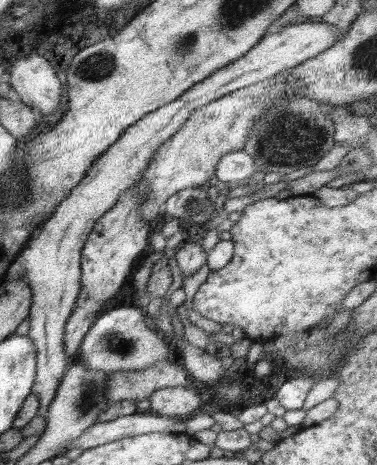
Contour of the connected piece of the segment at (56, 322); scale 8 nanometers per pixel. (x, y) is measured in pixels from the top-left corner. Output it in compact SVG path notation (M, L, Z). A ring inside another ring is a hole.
M323 22L300 23L285 27L278 33L266 33L248 53L242 55L208 75L199 84L188 88L179 99L144 115L136 123L124 130L124 133L90 166L84 179L63 199L57 210L41 227L40 234L32 238L21 251L26 260L26 279L32 290L29 310L30 331L28 338L36 348L36 379L31 393L38 396L40 405L38 415L47 410L52 403L60 380L68 370L73 359L68 357L64 348L64 327L66 321L75 312L75 304L80 296L81 286L81 251L94 224L119 199L126 195L127 189L134 186L150 165L154 154L167 139L170 139L189 118L193 111L205 104L218 100L242 87L260 83L291 69L322 53L346 31L339 31L335 25Z

